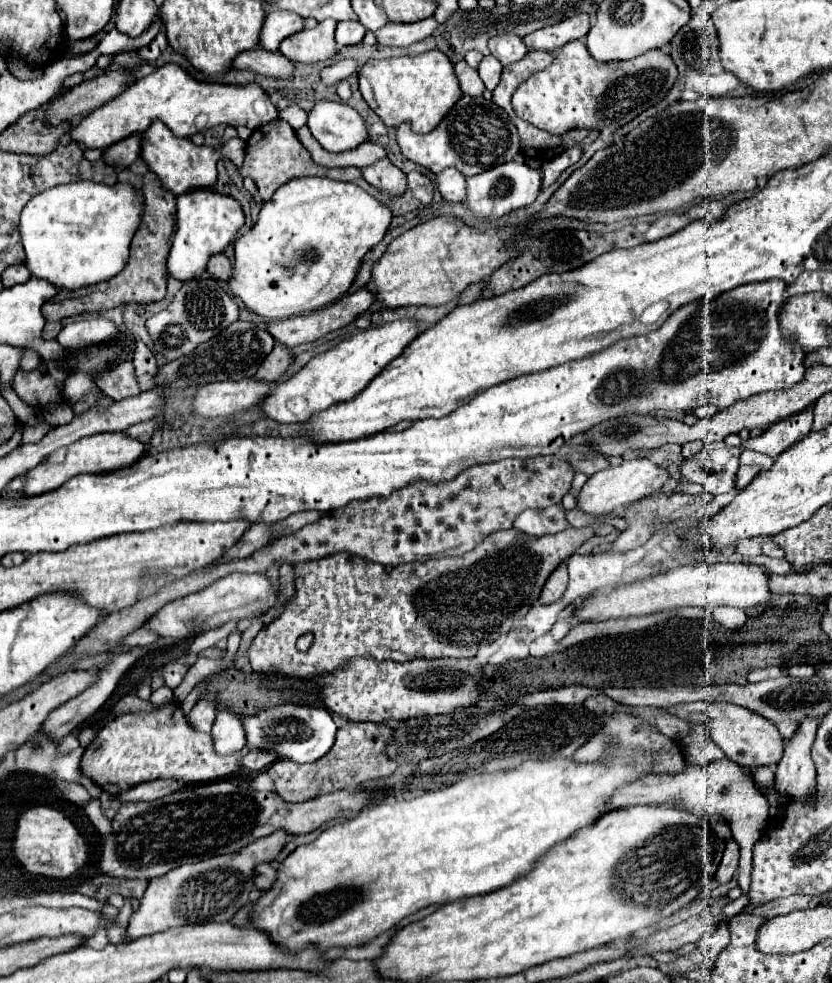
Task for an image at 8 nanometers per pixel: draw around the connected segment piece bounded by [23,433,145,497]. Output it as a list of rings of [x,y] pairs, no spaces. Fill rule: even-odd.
[[[97,433],[97,435],[89,435],[83,437],[67,447],[59,447],[57,451],[53,451],[43,463],[39,463],[39,467],[31,469],[25,475],[25,487],[23,487],[23,495],[35,497],[41,493],[49,493],[59,489],[65,481],[81,475],[81,473],[89,473],[89,475],[101,475],[101,473],[111,473],[115,469],[123,469],[131,463],[135,463],[141,453],[143,453],[143,445],[131,437],[127,437],[125,433]]]

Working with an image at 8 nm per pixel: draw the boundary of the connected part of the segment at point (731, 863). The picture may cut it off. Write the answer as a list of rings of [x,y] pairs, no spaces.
[[[727,835],[727,847],[725,847],[725,853],[723,853],[723,861],[717,869],[717,885],[723,885],[727,881],[733,879],[735,871],[737,871],[737,863],[739,863],[739,847],[735,847],[737,843],[731,839],[731,835]]]

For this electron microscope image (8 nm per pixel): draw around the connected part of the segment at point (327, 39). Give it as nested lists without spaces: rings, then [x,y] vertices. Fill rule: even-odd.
[[[325,19],[321,21],[315,29],[303,29],[297,35],[291,35],[285,39],[279,47],[279,51],[289,59],[289,61],[301,61],[301,63],[319,63],[333,59],[337,55],[337,45],[335,45],[335,27],[337,21]]]

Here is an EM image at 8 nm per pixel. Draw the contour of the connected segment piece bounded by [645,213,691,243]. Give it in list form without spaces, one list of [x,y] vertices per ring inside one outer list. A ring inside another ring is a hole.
[[[669,213],[659,217],[655,223],[651,223],[651,227],[645,233],[645,241],[659,241],[663,237],[669,237],[677,231],[681,231],[683,227],[687,227],[691,223],[691,219],[685,213]]]

